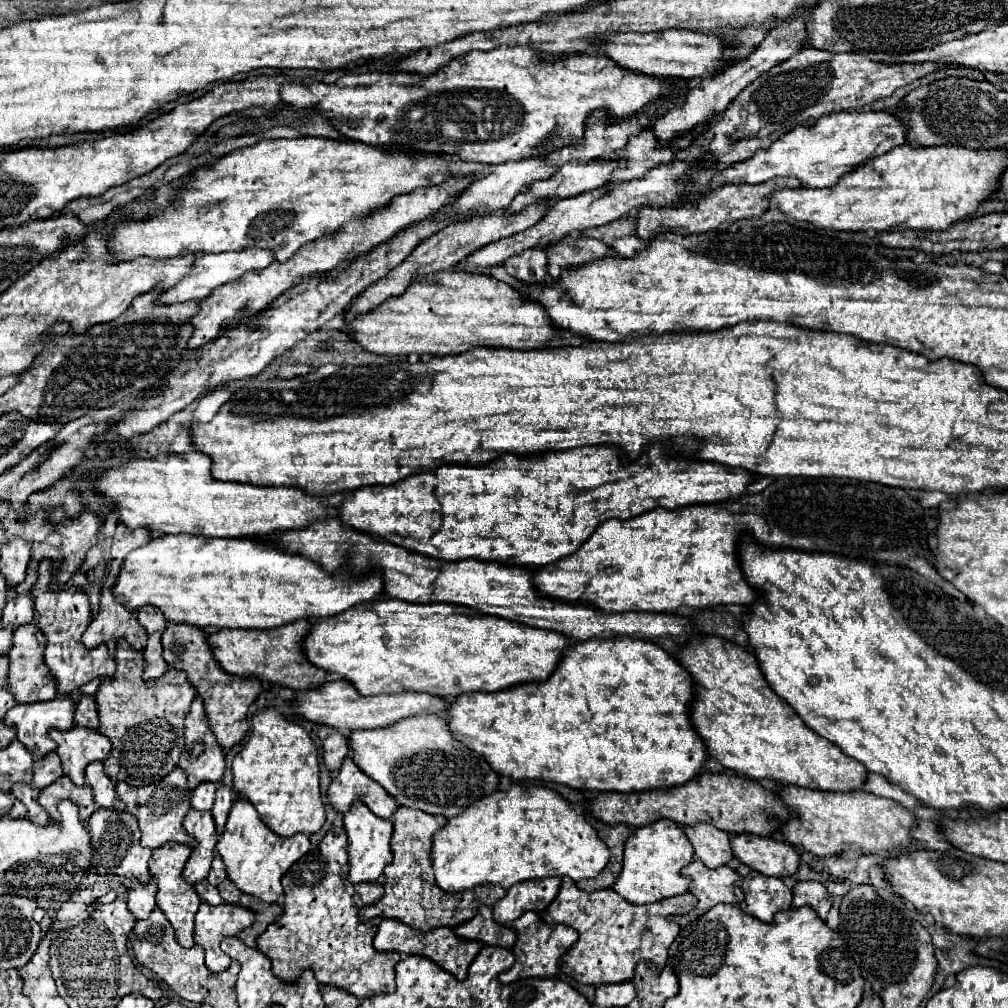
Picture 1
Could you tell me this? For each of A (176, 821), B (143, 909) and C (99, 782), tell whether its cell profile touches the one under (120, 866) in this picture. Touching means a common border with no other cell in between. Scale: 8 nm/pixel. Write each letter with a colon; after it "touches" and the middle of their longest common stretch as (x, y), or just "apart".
A: touches (139, 830)
B: touches (141, 882)
C: touches (105, 808)

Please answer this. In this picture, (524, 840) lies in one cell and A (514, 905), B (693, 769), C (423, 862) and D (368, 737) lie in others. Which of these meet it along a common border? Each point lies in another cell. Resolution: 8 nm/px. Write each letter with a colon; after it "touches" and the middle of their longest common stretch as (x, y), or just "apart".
A: touches (533, 879)
B: touches (529, 782)
C: touches (434, 877)
D: touches (472, 803)

